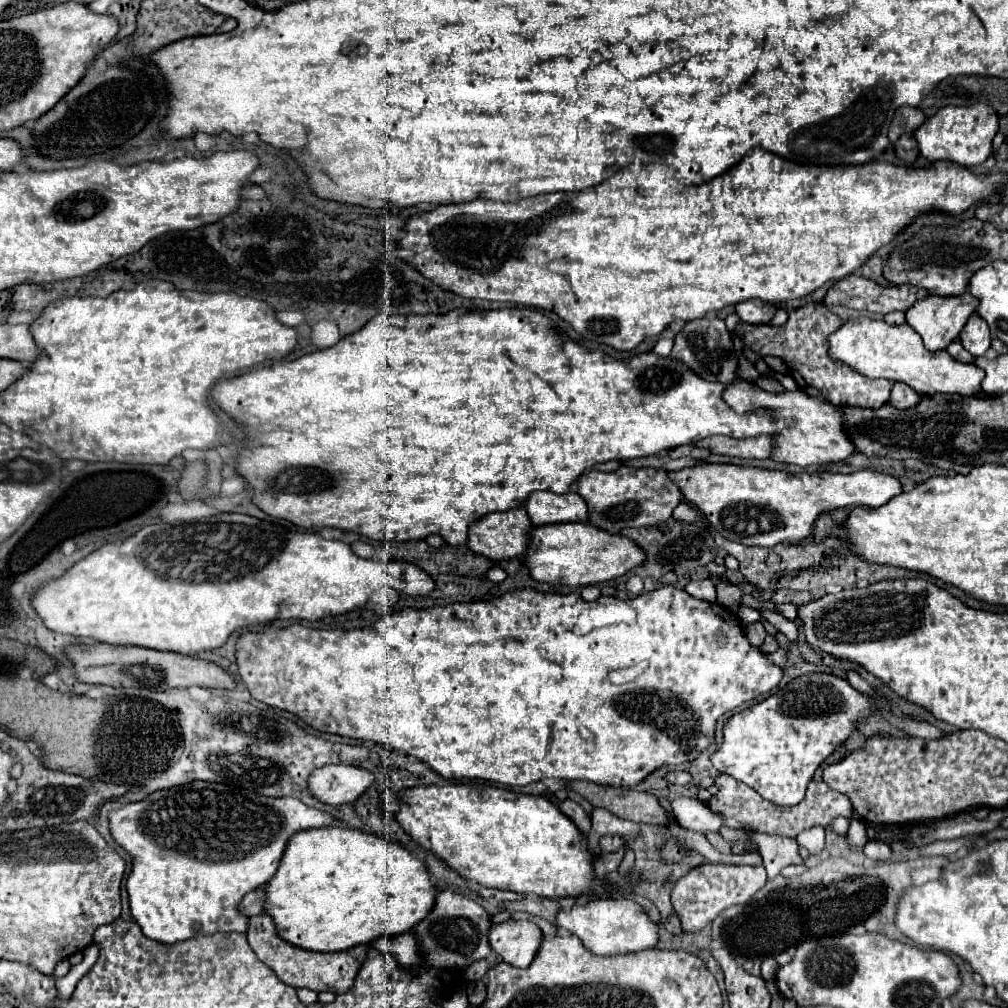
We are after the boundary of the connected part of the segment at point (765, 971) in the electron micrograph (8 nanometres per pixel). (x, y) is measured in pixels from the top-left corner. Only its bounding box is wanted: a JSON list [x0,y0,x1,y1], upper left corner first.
[761,958,779,980]

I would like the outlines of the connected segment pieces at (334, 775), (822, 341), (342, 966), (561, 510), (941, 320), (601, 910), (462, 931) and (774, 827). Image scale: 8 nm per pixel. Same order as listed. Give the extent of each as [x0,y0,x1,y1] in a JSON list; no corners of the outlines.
[[309,766,377,804],[737,302,893,408],[247,914,367,992],[525,492,587,526],[907,294,979,350],[557,898,659,956],[415,890,493,968],[709,774,853,838]]

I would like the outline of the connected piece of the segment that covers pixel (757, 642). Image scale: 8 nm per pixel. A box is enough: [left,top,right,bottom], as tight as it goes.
[745,622,767,646]

